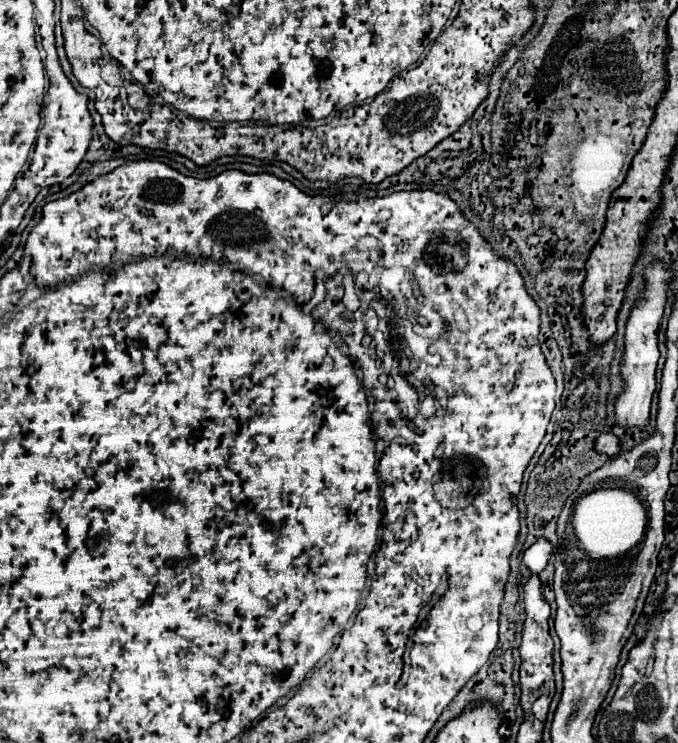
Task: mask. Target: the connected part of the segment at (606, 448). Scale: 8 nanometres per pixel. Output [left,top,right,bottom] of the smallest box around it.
[596,432,620,458]

